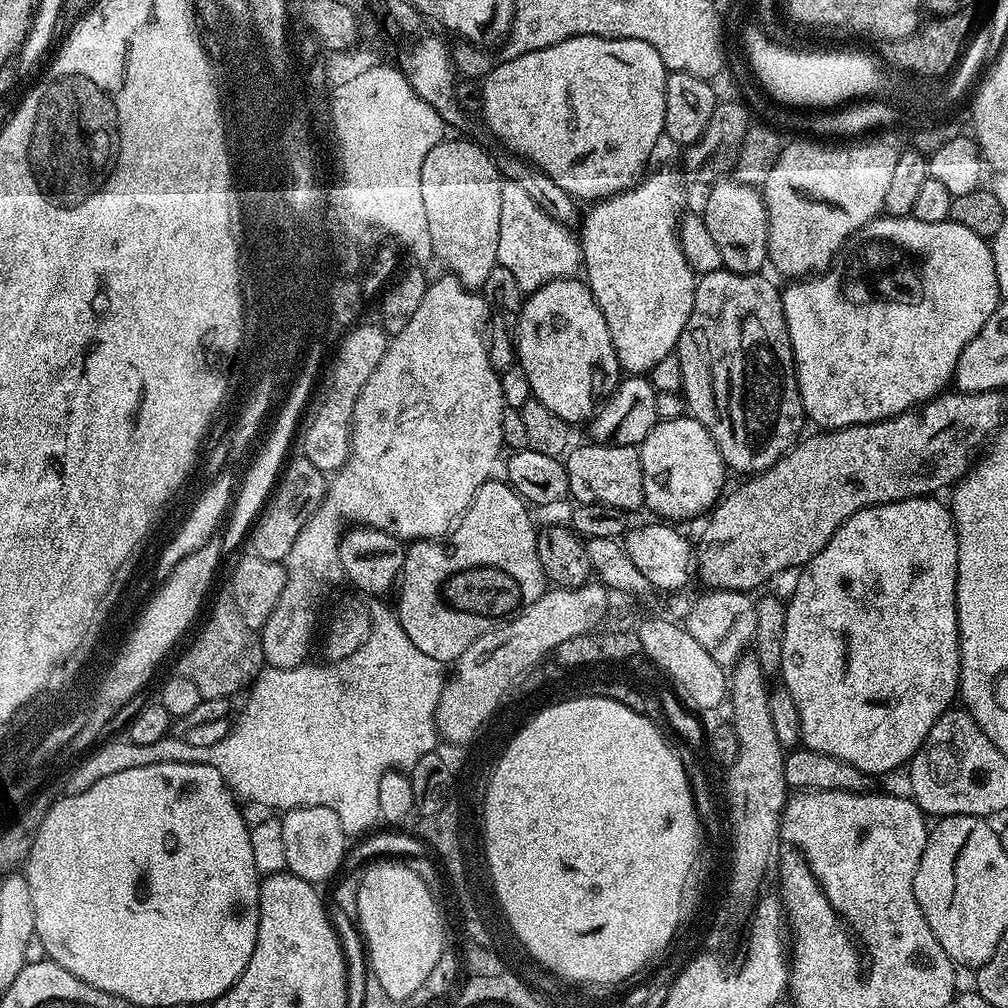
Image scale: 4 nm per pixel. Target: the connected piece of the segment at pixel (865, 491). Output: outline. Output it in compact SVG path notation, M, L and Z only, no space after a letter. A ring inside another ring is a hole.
M948 390L918 408L885 420L849 428L816 430L813 436L805 435L774 467L745 479L748 480L745 484L738 485L732 493L729 491L711 509L712 521L705 526L704 541L694 552L698 580L708 590L751 593L752 588L766 583L771 576L787 568L799 570L809 564L814 554L830 542L832 535L863 508L912 500L916 496L932 496L940 494L943 488L951 489L968 475L974 461L1005 419L1004 395L1000 390Z

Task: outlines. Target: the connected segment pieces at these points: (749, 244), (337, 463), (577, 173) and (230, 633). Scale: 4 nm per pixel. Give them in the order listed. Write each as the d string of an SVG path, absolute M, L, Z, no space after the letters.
M720 178L711 185L702 215L706 230L722 253L724 268L738 274L756 274L768 259L768 211L760 188L751 188L735 178Z
M357 323L349 330L335 349L336 361L333 362L329 372L327 369L323 373L318 387L312 394L306 419L302 424L302 436L304 434L302 455L310 458L310 462L314 462L314 466L318 466L318 470L326 474L339 472L340 467L348 461L348 456L352 452L354 404L362 394L362 386L370 382L370 374L374 374L378 362L382 362L382 356L388 349L390 339L388 332L379 323L364 323Z
M575 36L569 40L558 42L554 46L546 46L542 50L527 52L521 56L501 59L501 64L491 69L482 80L482 117L488 123L495 139L515 156L521 156L538 166L540 172L545 172L566 194L575 197L577 201L595 202L605 200L607 196L617 196L627 188L632 187L645 175L649 167L648 159L656 148L656 143L664 136L666 122L666 78L669 71L665 68L662 58L658 58L658 50L650 46L650 42L637 40L611 40L605 36Z
M224 590L224 593L216 600L204 629L196 636L196 641L188 648L188 653L181 658L182 675L190 678L194 686L198 686L198 694L205 700L210 698L232 698L235 692L243 693L251 685L252 681L260 675L265 667L264 648L260 645L260 633L255 628L246 626L242 614L238 614L238 606L234 602L231 591Z

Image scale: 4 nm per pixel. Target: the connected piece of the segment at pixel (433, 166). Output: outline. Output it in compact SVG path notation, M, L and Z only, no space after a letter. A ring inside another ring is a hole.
M444 138L426 154L421 184L435 259L441 260L448 267L445 269L467 288L483 289L490 270L494 270L498 263L498 217L502 215L502 177L492 157L483 147L479 148L468 140Z

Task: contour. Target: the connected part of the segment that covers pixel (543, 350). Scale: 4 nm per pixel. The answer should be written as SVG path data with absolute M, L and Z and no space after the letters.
M580 278L555 280L546 286L542 286L536 292L527 293L526 299L520 306L520 324L516 328L516 354L519 368L526 370L526 378L530 378L533 397L540 400L542 406L546 406L546 410L554 410L554 414L558 414L558 418L565 420L569 426L576 426L576 424L580 423L583 425L585 422L591 421L598 405L607 400L615 392L616 387L618 387L622 379L622 369L614 350L610 326L606 326L606 318L598 306L594 294L589 290L587 283Z

